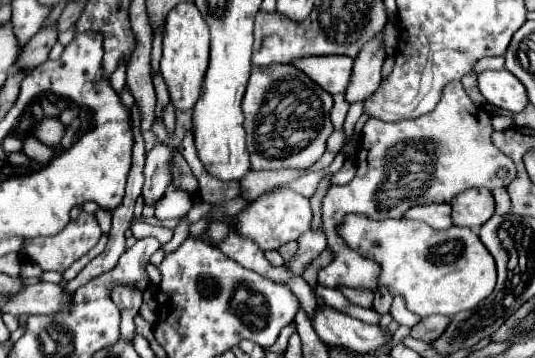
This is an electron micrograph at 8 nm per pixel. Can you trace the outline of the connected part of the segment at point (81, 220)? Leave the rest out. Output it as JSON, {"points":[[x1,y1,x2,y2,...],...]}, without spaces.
{"points":[[81,211,79,217,71,219,61,233,53,237,27,239,23,245,23,253,43,271,63,273,65,269,69,269,71,263,75,263,91,247,95,247,99,239,101,229,95,215]]}

